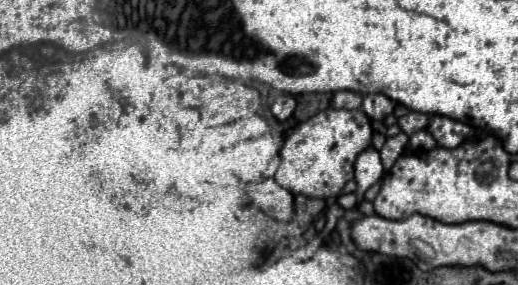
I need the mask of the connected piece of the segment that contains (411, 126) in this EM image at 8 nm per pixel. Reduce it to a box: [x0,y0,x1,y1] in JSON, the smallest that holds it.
[397,111,429,135]

